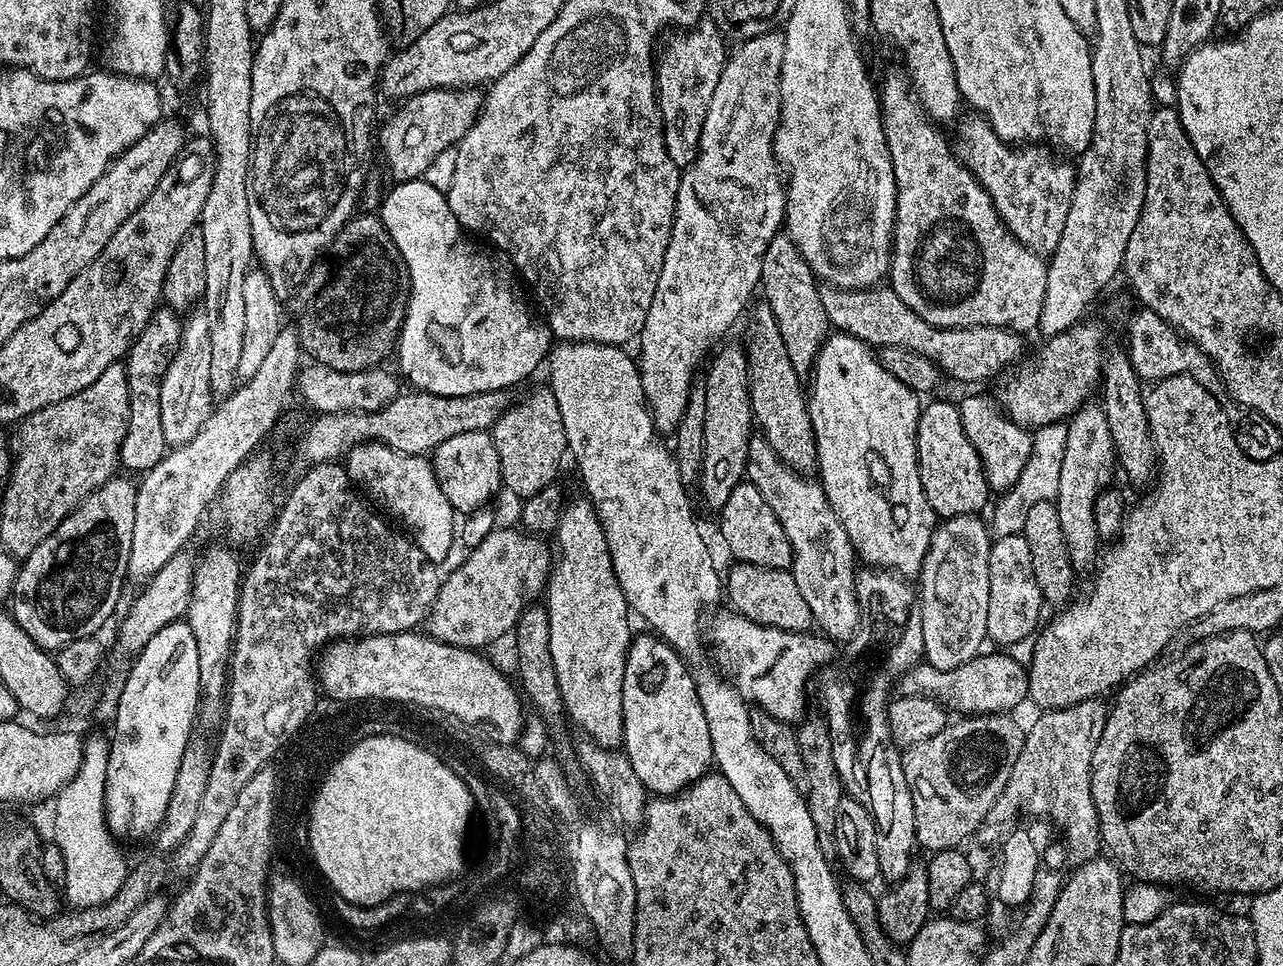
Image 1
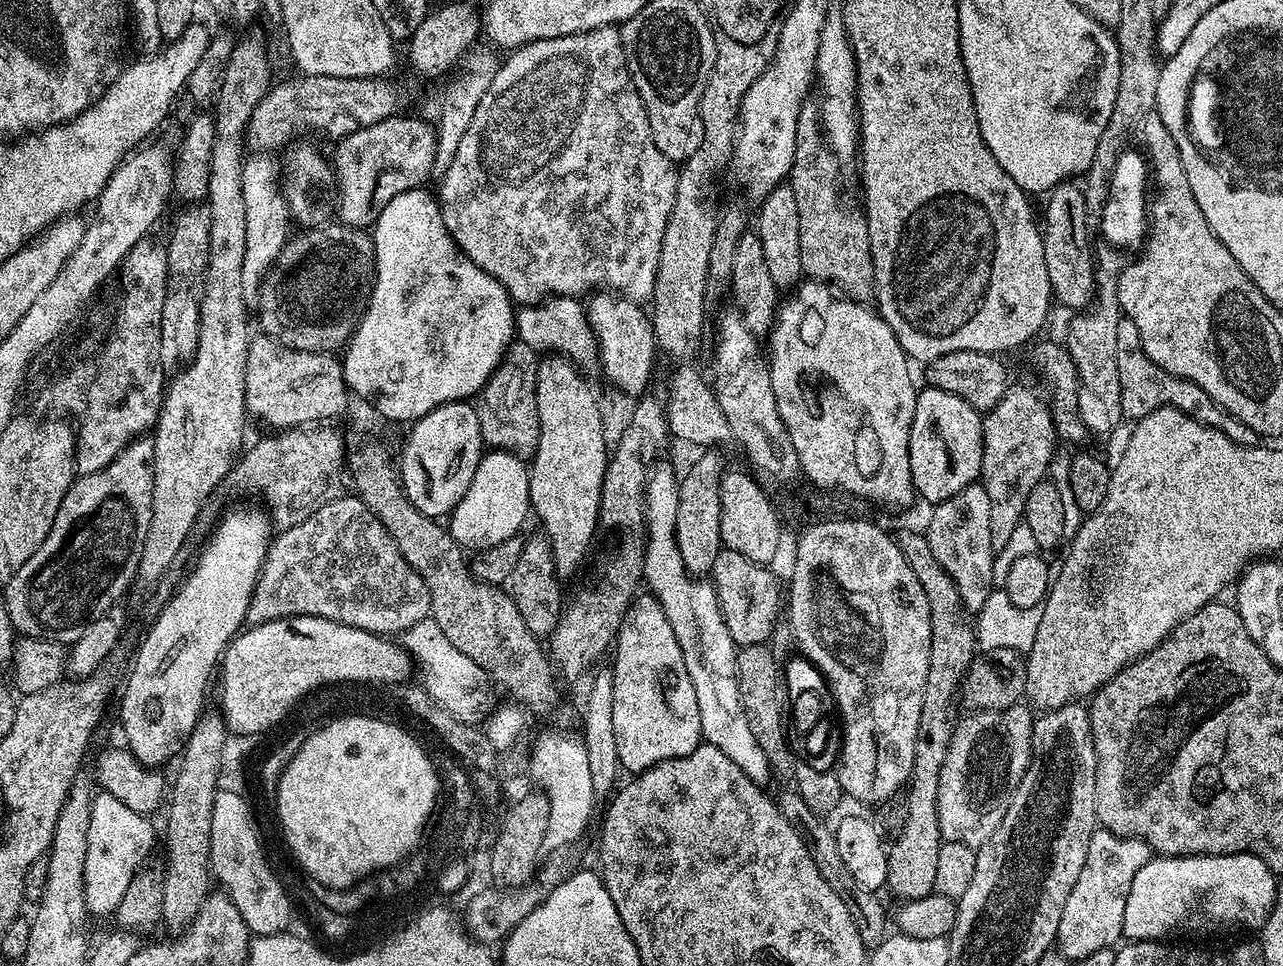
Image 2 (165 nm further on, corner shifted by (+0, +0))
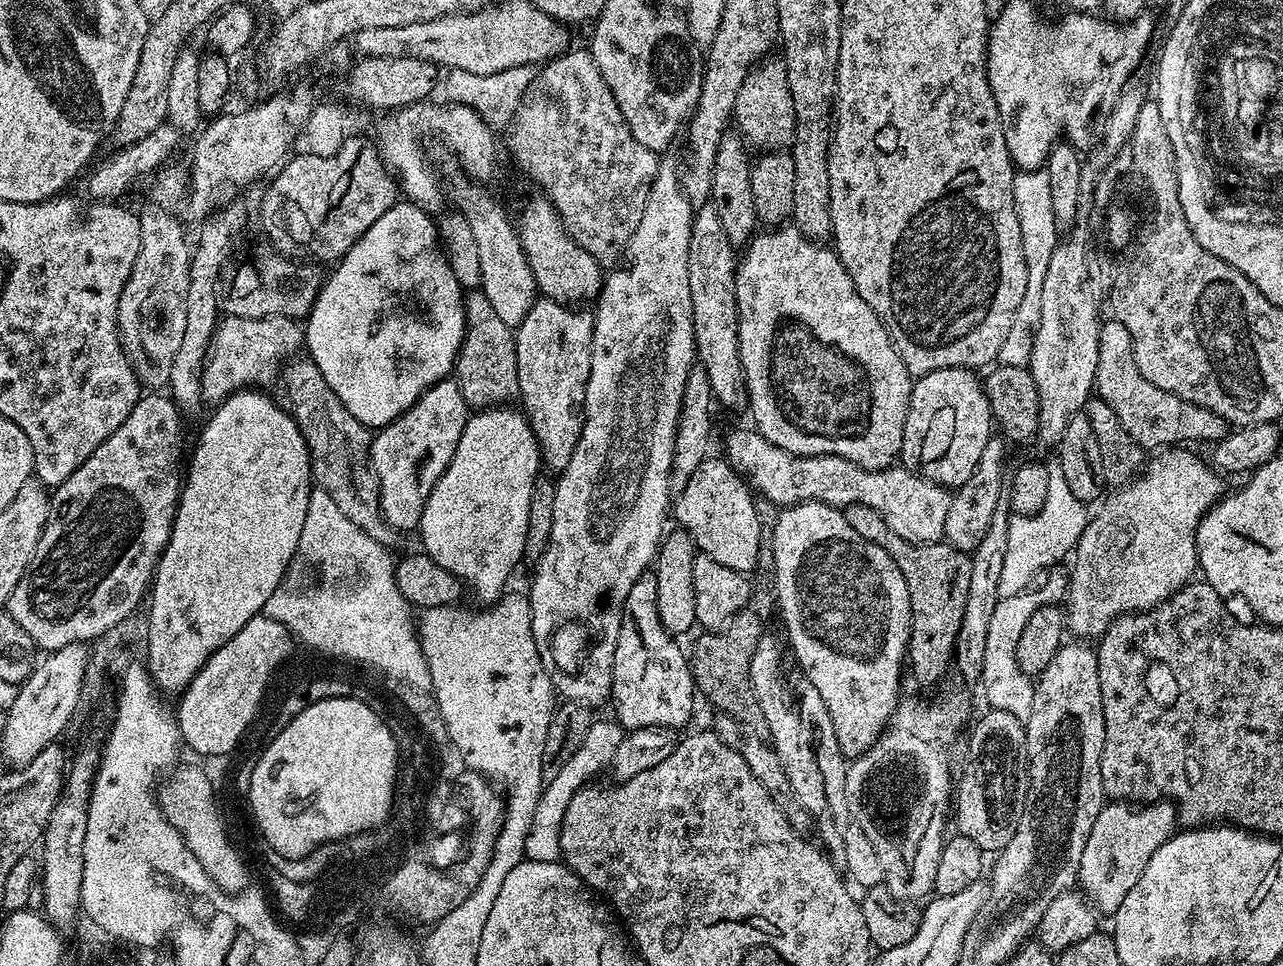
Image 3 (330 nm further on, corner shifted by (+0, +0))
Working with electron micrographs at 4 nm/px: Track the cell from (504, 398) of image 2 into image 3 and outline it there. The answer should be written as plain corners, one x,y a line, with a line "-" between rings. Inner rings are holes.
472,290
464,297
464,341
456,359
454,378
460,383
462,398
469,409
483,410
507,405
520,394
518,386
518,354
513,325
498,318
490,298
479,290

